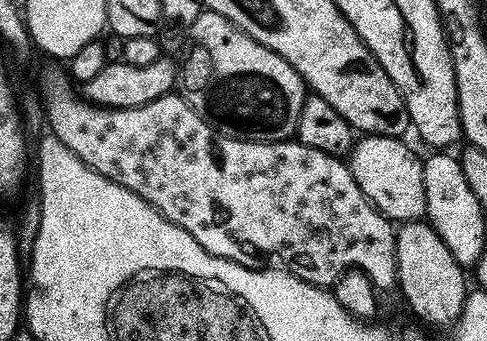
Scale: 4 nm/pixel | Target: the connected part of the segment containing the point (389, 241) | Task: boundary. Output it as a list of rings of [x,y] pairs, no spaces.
[[[169,94],[158,98],[154,102],[146,102],[146,106],[137,108],[101,108],[91,102],[85,102],[79,95],[70,98],[70,106],[64,104],[47,104],[48,124],[51,135],[58,137],[87,168],[94,169],[115,184],[121,184],[126,190],[138,194],[151,208],[158,211],[167,220],[174,222],[194,242],[198,242],[206,251],[215,256],[238,262],[247,268],[279,268],[282,272],[289,272],[291,276],[302,278],[319,288],[331,289],[336,279],[348,271],[349,268],[362,270],[370,278],[370,282],[381,293],[388,292],[397,287],[396,283],[396,228],[393,221],[381,214],[376,207],[362,194],[358,182],[354,182],[351,167],[341,157],[332,156],[328,152],[311,148],[297,142],[295,139],[279,140],[273,144],[263,144],[257,140],[239,140],[233,136],[219,132],[202,119],[198,112],[188,105],[187,99],[180,94]]]

